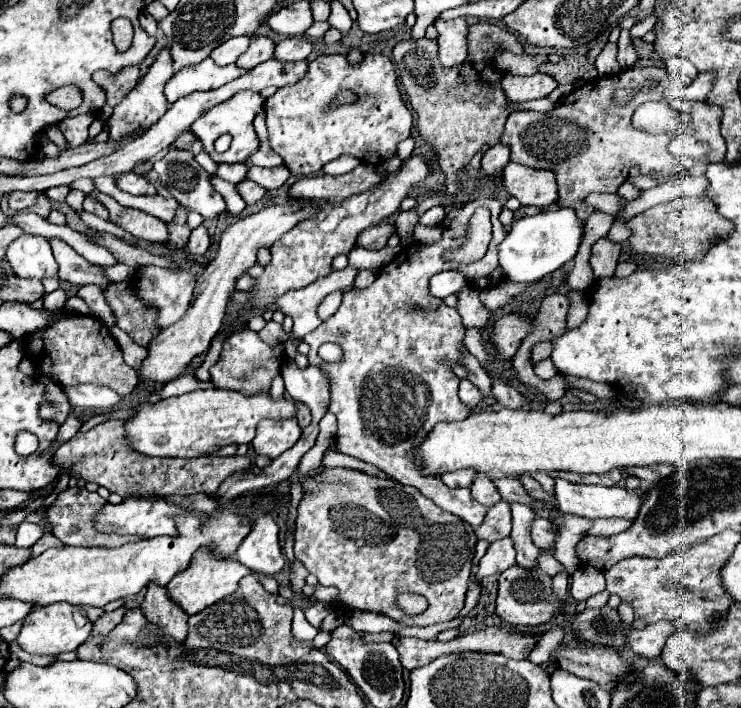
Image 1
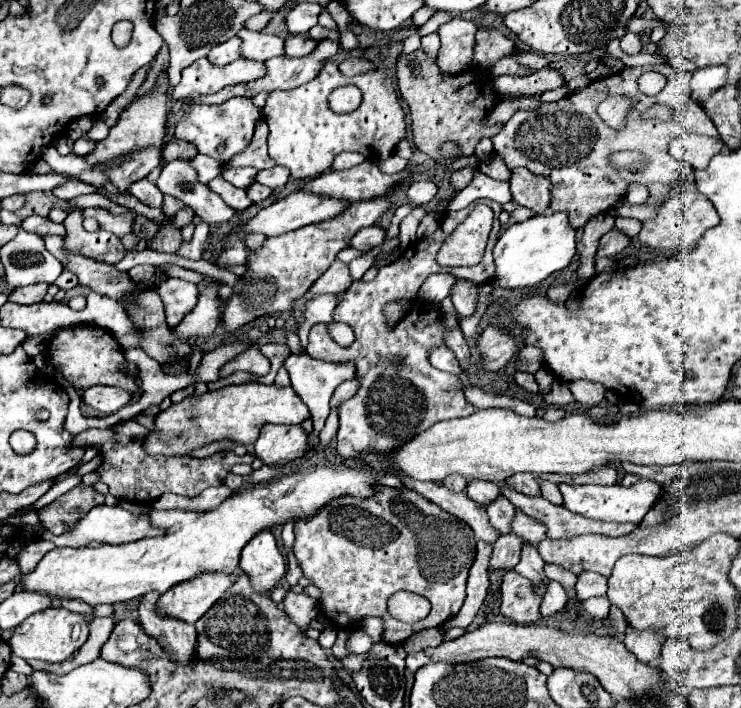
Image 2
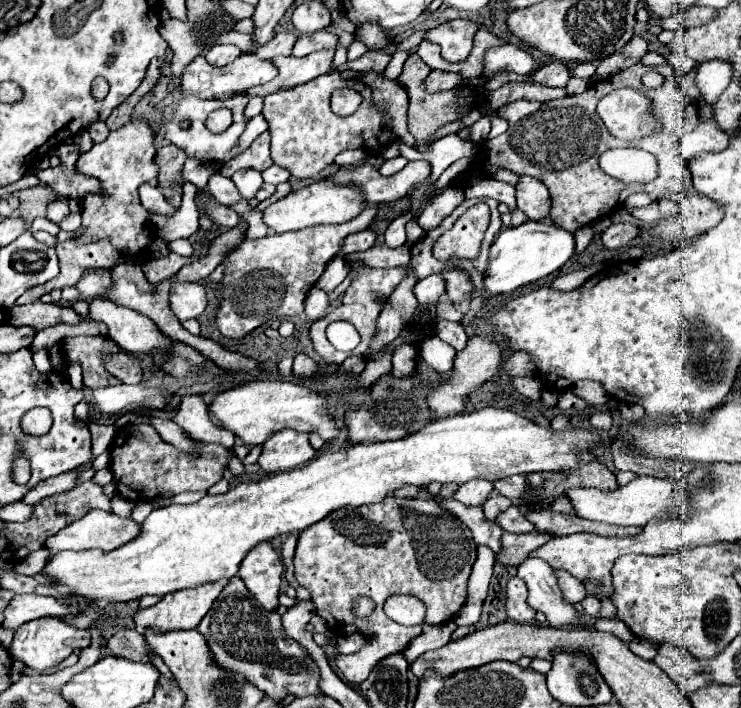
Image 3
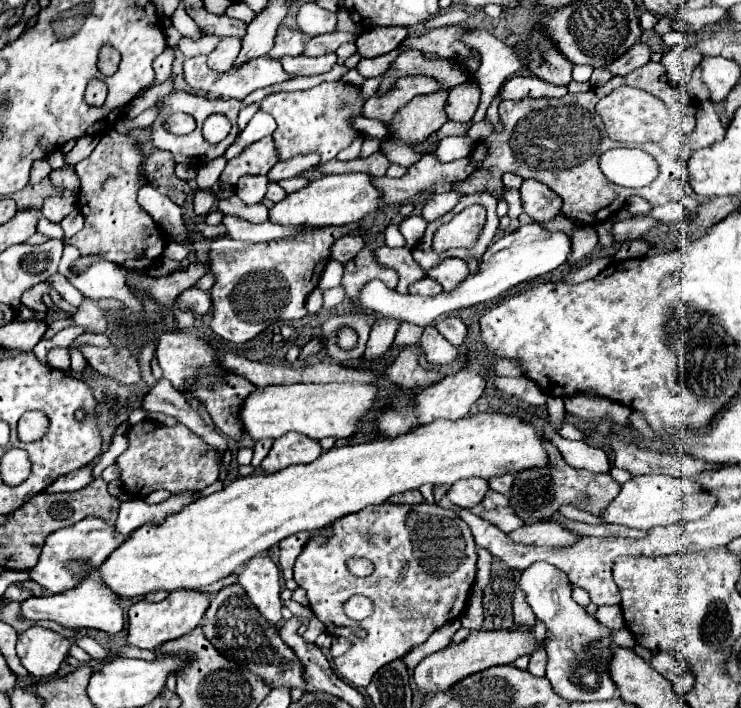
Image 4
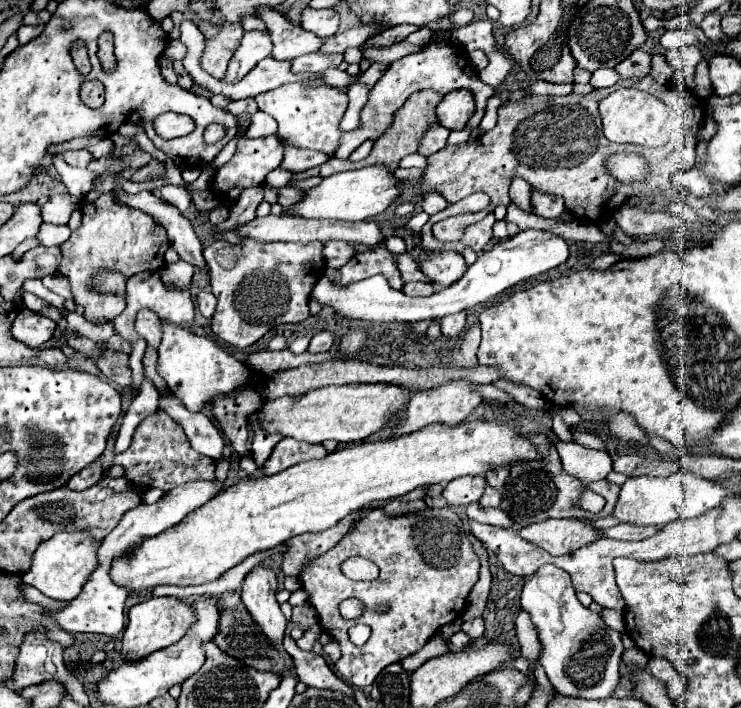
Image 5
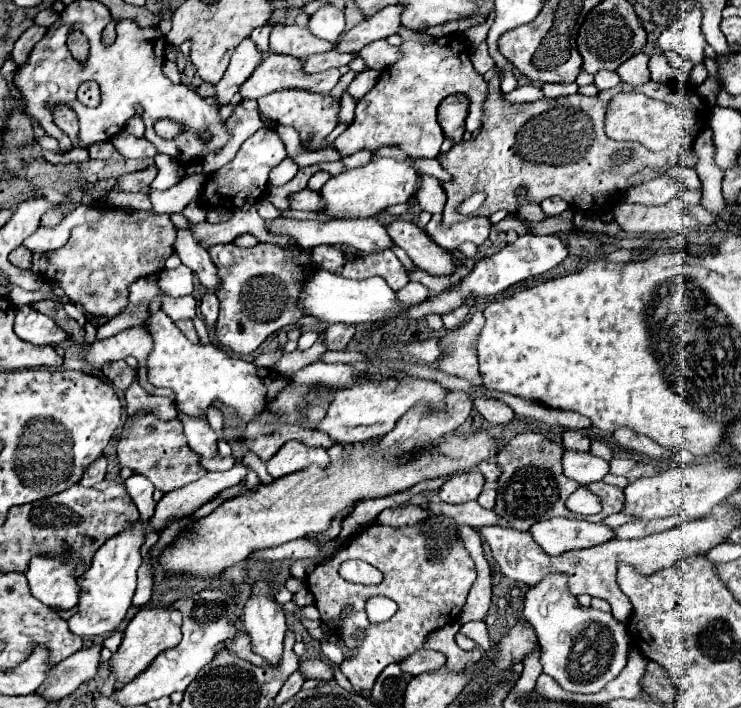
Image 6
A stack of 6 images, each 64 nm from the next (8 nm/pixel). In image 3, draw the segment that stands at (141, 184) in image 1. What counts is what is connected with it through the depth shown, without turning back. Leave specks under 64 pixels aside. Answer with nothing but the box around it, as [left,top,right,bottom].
[138,184,176,216]

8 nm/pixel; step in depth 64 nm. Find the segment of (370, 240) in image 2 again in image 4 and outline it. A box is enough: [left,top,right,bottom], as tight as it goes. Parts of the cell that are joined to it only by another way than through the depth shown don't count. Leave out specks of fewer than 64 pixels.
[330,236,364,262]

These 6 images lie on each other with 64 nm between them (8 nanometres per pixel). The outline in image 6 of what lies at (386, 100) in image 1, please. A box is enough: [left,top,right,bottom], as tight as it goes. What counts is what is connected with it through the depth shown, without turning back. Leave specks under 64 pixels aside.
[258,90,340,148]

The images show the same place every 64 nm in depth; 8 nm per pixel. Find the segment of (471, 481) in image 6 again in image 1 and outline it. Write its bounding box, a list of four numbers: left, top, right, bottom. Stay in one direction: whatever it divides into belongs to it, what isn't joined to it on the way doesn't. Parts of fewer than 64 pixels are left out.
[470,476,502,506]

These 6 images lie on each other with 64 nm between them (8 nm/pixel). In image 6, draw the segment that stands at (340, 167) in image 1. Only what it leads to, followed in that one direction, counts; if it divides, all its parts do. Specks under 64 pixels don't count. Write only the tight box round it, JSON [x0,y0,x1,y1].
[334,28,488,158]

